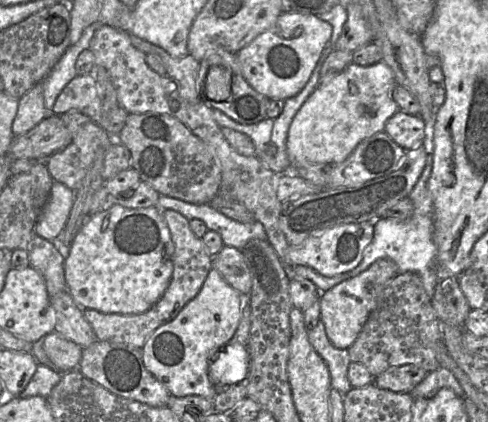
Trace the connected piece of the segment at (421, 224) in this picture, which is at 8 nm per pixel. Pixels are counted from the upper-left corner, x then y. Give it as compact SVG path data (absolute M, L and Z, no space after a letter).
M427 153L425 166L416 184L414 185L413 189L408 195L409 199L412 201L413 206L414 206L413 215L407 220L395 220L395 219L390 219L390 218L377 219L373 223L374 224L373 239L371 243L369 244L369 246L365 249L362 260L357 267L355 267L349 272L338 274L332 277L326 277L326 276L321 275L320 273L318 273L311 267L297 265L297 266L294 266L294 277L303 277L303 278L309 279L315 284L315 286L321 292L325 292L333 288L334 286L338 285L339 283L357 276L362 271L366 270L375 261L379 259L389 259L389 260L392 260L396 264L398 273L413 272L413 273L416 273L420 277L423 283L423 286L425 288L425 291L427 295L429 296L429 298L431 298L431 303L432 303L432 297L433 297L435 286L438 279L437 279L437 266L436 266L437 246L433 240L433 218L434 218L433 201L432 201L432 197L428 191L428 186L427 186L428 179L431 174L431 170L432 170L432 154Z

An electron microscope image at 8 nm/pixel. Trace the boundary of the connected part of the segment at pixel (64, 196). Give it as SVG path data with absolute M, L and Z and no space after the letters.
M53 181L49 198L35 224L35 234L48 241L59 239L74 203L74 191Z

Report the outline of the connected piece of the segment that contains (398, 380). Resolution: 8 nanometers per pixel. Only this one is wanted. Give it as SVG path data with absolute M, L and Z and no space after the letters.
M406 364L391 367L374 377L374 384L382 389L399 393L411 393L416 385L428 374L423 368Z

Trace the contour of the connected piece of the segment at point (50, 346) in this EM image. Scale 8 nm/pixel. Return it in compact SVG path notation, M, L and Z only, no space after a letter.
M53 331L42 339L44 350L61 374L79 367L83 348Z

